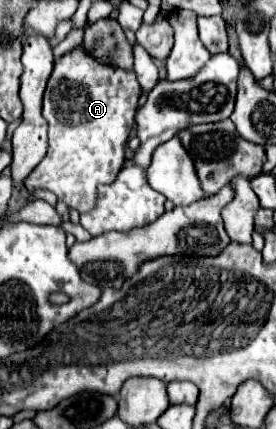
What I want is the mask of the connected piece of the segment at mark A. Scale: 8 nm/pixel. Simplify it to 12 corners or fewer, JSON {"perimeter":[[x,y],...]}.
{"perimeter":[[82,44],[44,92],[26,190],[80,214],[124,166],[140,84]]}

